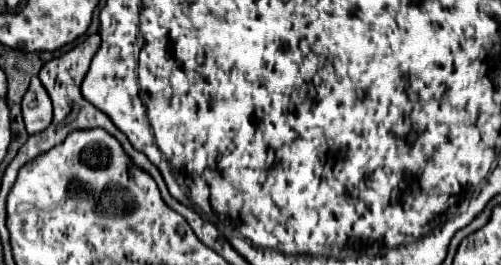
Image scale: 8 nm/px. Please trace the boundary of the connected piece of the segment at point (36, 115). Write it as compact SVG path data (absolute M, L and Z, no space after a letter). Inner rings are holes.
M31 80L31 88L27 90L27 96L23 98L23 120L29 134L37 134L45 130L51 124L53 110L47 90L43 88L41 80Z

